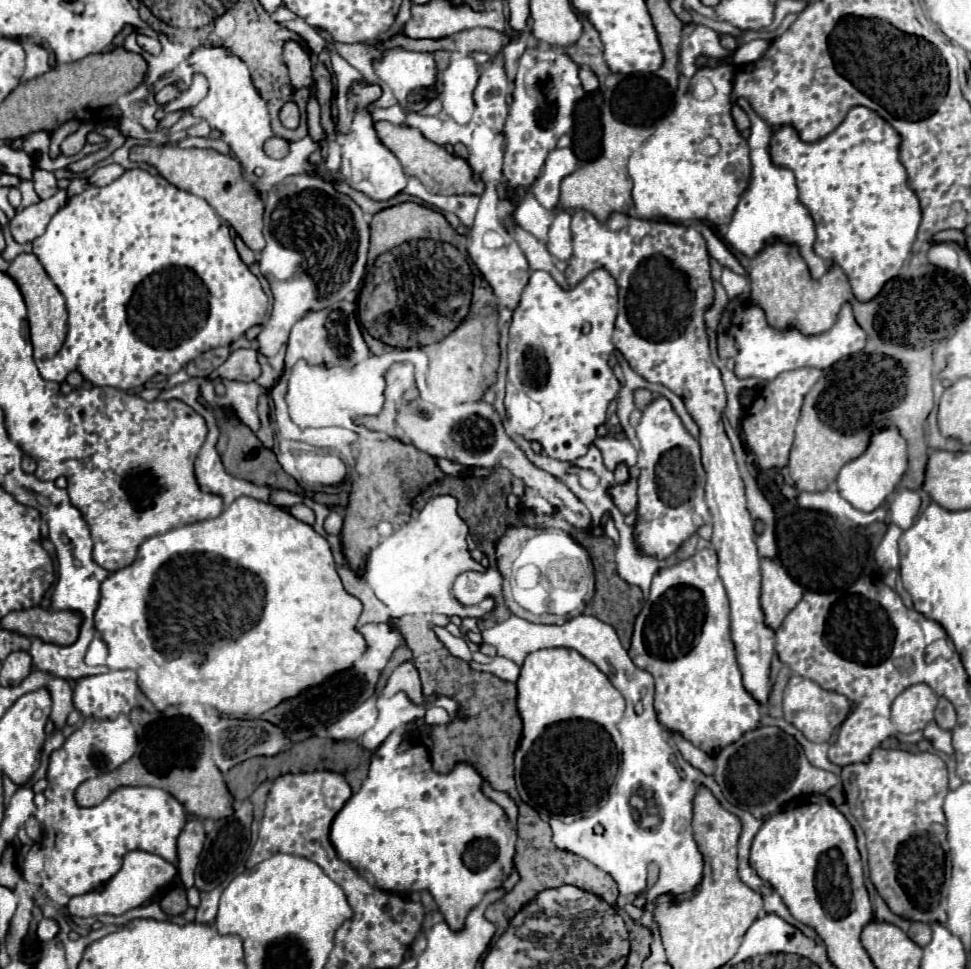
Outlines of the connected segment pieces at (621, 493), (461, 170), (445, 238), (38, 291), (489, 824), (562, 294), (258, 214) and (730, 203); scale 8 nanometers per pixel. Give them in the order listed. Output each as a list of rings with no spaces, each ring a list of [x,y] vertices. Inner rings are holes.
[[[629,468],[629,480],[623,484],[613,484],[607,492],[611,492],[611,498],[615,506],[621,510],[621,514],[629,514],[637,506],[637,478],[639,468]]]
[[[375,122],[381,142],[401,160],[401,166],[407,176],[417,176],[429,192],[435,194],[481,194],[483,184],[473,180],[471,168],[463,158],[449,154],[443,146],[429,142],[417,128],[395,126],[391,122]]]
[[[403,202],[397,206],[389,206],[377,214],[373,214],[371,220],[371,248],[369,248],[369,266],[375,262],[375,258],[393,246],[399,246],[409,240],[423,240],[423,238],[433,238],[441,242],[451,242],[459,244],[459,234],[449,226],[449,222],[443,218],[441,212],[435,212],[431,208],[425,208],[415,202]]]
[[[19,254],[11,264],[7,274],[17,282],[27,312],[29,312],[29,330],[31,330],[31,344],[35,358],[53,358],[59,348],[65,342],[67,334],[67,316],[65,316],[65,298],[57,290],[57,286],[51,282],[43,266],[39,264],[35,254]]]
[[[401,742],[391,760],[387,760],[387,752],[375,752],[361,788],[347,800],[331,824],[331,844],[341,860],[385,892],[427,890],[435,898],[447,926],[463,928],[467,912],[471,912],[489,890],[501,888],[509,870],[513,870],[517,842],[517,832],[509,824],[503,808],[483,796],[483,782],[483,776],[479,776],[471,764],[455,764],[447,774],[435,772],[425,744]]]
[[[595,270],[587,274],[575,288],[563,290],[547,272],[533,272],[529,284],[521,294],[519,306],[513,310],[509,324],[509,344],[507,344],[507,396],[517,392],[535,400],[543,408],[541,422],[525,434],[527,440],[535,440],[543,446],[547,456],[557,460],[577,460],[587,454],[587,448],[597,438],[597,428],[605,424],[607,406],[619,394],[621,386],[609,366],[609,356],[615,346],[611,344],[611,334],[617,318],[617,284],[607,270]],[[589,322],[591,328],[583,334],[583,324]]]
[[[135,146],[131,150],[131,160],[147,162],[157,168],[157,172],[177,186],[179,190],[191,192],[195,196],[205,198],[215,212],[229,222],[229,226],[241,236],[241,240],[255,252],[263,250],[263,202],[257,196],[257,190],[251,182],[243,178],[241,164],[225,154],[215,150],[199,150],[199,148],[179,148],[179,146]]]
[[[719,64],[719,68],[699,68],[699,72],[695,72],[695,76],[691,80],[701,78],[701,76],[711,80],[711,84],[717,90],[715,96],[711,96],[705,102],[701,102],[701,100],[677,100],[673,112],[667,118],[663,118],[657,124],[657,128],[653,128],[655,134],[649,134],[647,140],[635,152],[631,152],[631,156],[629,156],[627,172],[629,172],[629,178],[633,182],[633,190],[631,190],[631,198],[629,198],[630,203],[627,202],[627,205],[631,206],[632,214],[636,217],[657,218],[659,216],[659,218],[669,218],[669,220],[677,220],[677,222],[681,222],[681,220],[705,220],[713,226],[723,226],[723,224],[731,222],[731,216],[735,214],[735,208],[739,204],[739,196],[743,196],[743,192],[747,190],[747,184],[751,182],[751,158],[749,158],[747,140],[737,132],[737,128],[733,124],[733,118],[731,118],[731,100],[729,98],[731,98],[731,90],[733,90],[733,64]]]

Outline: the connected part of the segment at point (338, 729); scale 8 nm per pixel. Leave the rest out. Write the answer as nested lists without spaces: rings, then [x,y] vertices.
[[[367,700],[359,708],[351,710],[347,716],[337,720],[329,726],[329,736],[333,740],[357,740],[361,734],[365,734],[377,720],[375,702]]]

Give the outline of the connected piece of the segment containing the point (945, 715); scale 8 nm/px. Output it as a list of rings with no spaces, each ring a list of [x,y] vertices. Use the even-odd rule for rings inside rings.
[[[941,698],[935,710],[935,722],[941,730],[953,730],[955,728],[955,708],[949,700]]]

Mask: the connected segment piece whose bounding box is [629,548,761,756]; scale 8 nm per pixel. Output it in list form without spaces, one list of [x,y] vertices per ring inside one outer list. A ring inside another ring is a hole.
[[[713,548],[699,550],[695,556],[655,574],[649,600],[643,604],[643,610],[633,624],[629,656],[635,666],[647,670],[655,678],[655,710],[659,722],[669,732],[679,732],[709,756],[717,756],[727,744],[739,740],[743,732],[759,726],[761,706],[743,686],[743,674],[731,640],[729,600],[717,574],[717,552]]]

